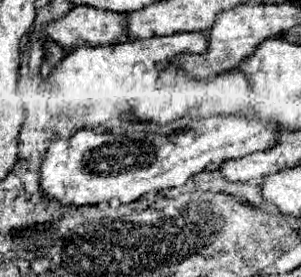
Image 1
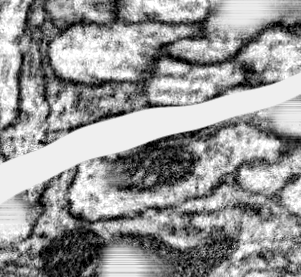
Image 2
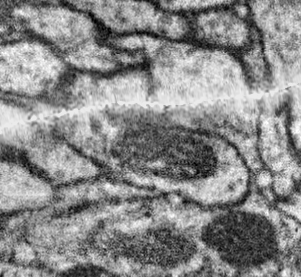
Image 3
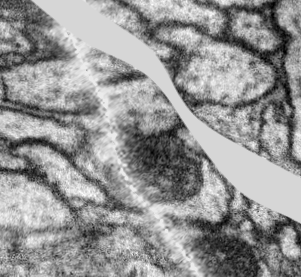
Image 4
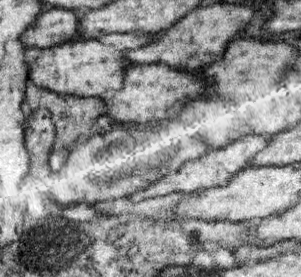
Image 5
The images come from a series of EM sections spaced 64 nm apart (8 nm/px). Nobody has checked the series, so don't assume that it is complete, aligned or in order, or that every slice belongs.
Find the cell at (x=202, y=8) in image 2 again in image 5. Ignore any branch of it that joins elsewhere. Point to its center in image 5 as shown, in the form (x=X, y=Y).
(x=151, y=13)

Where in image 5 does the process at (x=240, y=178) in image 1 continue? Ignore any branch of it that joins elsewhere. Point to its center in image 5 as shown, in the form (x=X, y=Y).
(x=219, y=166)

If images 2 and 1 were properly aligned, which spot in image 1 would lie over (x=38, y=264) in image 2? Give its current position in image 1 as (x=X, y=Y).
(x=0, y=246)

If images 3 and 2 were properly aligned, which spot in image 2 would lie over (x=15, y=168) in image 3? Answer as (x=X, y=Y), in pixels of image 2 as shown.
(x=296, y=179)

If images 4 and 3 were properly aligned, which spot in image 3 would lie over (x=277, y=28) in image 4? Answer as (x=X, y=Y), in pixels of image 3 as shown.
(x=258, y=27)

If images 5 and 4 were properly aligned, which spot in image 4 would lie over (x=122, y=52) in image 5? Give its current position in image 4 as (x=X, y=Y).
(x=197, y=52)

